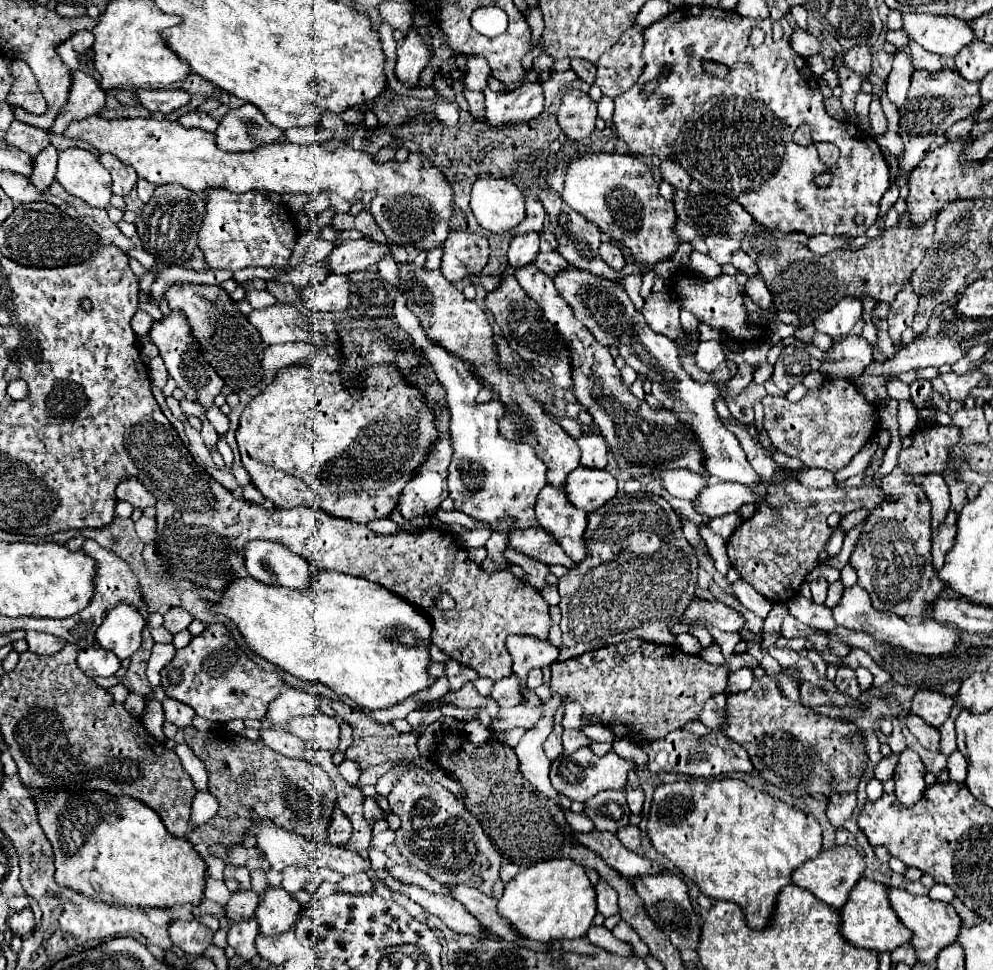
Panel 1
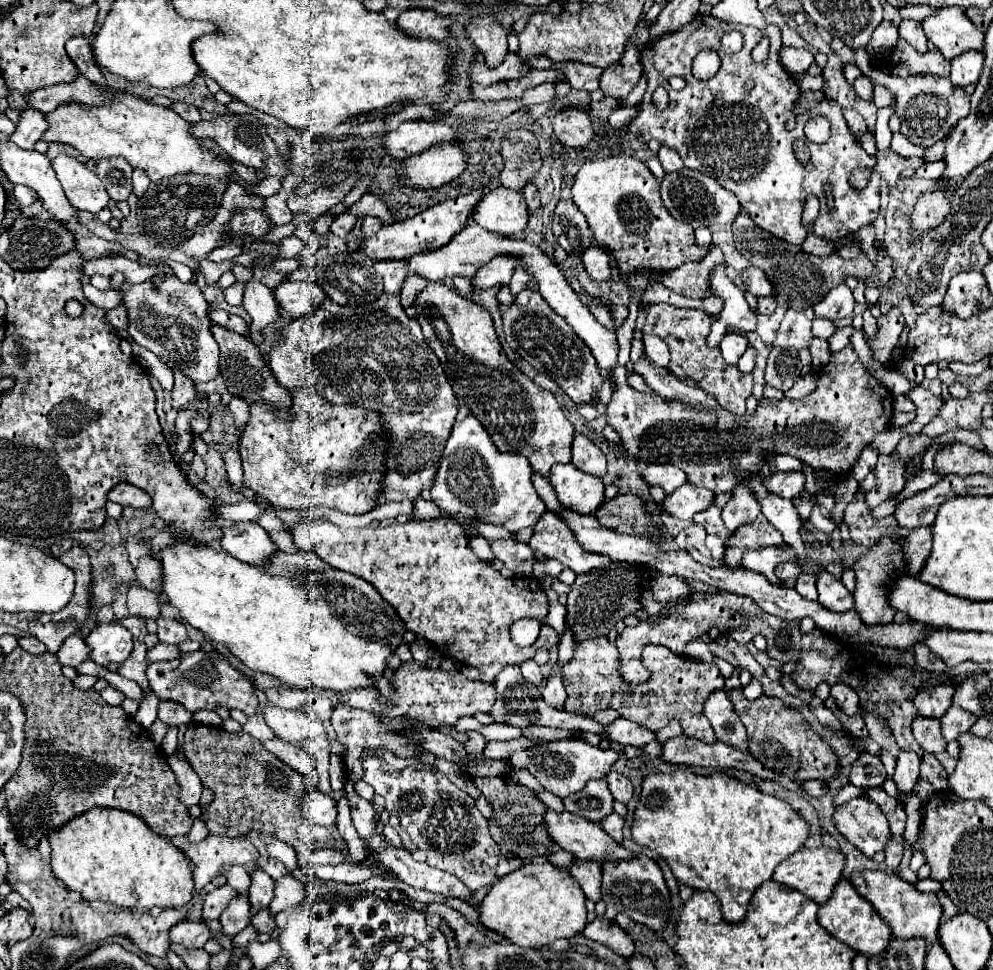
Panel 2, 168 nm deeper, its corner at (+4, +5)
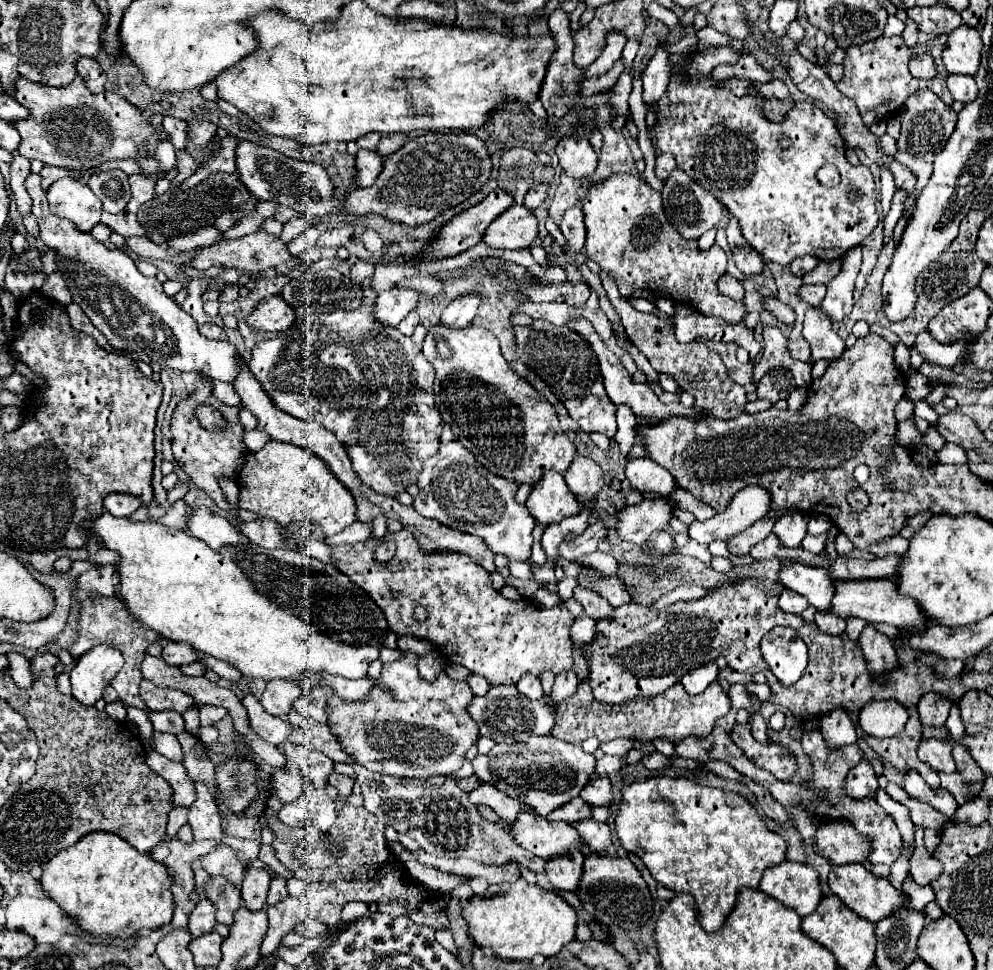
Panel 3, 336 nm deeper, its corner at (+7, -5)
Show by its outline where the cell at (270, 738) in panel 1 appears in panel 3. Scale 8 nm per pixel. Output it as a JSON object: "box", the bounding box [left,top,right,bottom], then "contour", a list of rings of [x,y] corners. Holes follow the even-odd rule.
{"box":[273,766,305,804],"contour":[[[291,766],[289,770],[277,770],[273,774],[275,796],[283,804],[289,804],[289,802],[297,800],[303,792],[303,784],[305,784],[305,776],[301,774],[301,770],[297,766]]]}

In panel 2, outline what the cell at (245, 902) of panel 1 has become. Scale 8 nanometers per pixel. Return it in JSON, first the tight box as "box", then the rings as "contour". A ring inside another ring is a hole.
{"box":[204,886,236,920],"contour":[[[220,886],[220,888],[214,888],[212,892],[206,894],[204,898],[204,918],[206,920],[212,920],[212,918],[220,918],[220,914],[228,908],[228,902],[232,898],[236,898],[236,890],[232,886]]]}

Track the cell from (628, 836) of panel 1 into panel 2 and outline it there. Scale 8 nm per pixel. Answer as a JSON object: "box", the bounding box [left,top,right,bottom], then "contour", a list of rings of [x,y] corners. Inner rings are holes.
{"box":[600,814,624,844],"contour":[[[610,814],[608,818],[604,818],[604,822],[600,822],[600,826],[618,842],[622,844],[622,828],[624,828],[624,818],[618,814]]]}

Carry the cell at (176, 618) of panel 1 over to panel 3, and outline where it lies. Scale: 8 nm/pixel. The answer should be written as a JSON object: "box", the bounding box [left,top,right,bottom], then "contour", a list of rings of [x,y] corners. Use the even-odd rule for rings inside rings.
{"box":[163,642,199,666],"contour":[[[169,642],[163,648],[163,660],[171,666],[183,666],[183,664],[191,664],[191,662],[199,660],[199,654],[193,648],[189,648],[189,644]]]}

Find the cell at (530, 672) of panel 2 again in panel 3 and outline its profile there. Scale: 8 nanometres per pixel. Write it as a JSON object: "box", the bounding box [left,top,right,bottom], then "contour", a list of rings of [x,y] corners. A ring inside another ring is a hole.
{"box":[517,674,543,700],"contour":[[[533,674],[521,676],[521,680],[517,682],[517,690],[519,690],[523,696],[527,696],[529,700],[537,700],[537,698],[543,696],[541,682],[539,682],[539,678],[533,676]]]}

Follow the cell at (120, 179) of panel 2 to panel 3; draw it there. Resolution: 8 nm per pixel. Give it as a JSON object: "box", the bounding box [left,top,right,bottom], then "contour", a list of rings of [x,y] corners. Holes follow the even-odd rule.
{"box":[87,168,131,214],"contour":[[[115,168],[115,170],[97,170],[87,180],[87,186],[103,202],[103,210],[111,212],[111,214],[125,212],[125,206],[131,200],[127,174],[119,168]]]}

